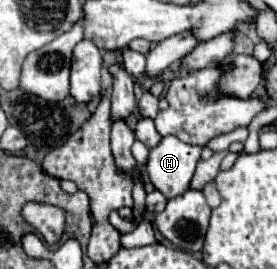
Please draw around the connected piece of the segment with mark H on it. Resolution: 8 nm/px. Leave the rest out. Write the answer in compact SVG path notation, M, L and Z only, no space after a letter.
M165 136L149 150L149 162L145 168L153 186L165 198L175 198L189 188L199 156L201 146L185 144L177 136Z

